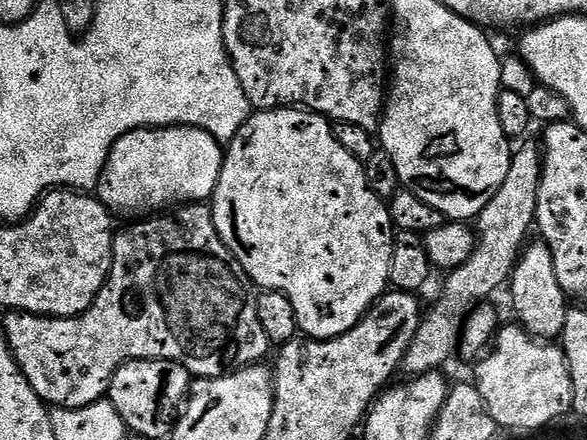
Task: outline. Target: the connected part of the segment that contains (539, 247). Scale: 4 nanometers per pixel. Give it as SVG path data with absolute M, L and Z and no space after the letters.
M529 243L520 253L510 277L512 288L512 308L516 311L515 319L521 328L525 328L531 336L537 338L559 337L570 307L569 297L565 296L562 286L558 286L558 278L554 274L554 258L547 244Z

